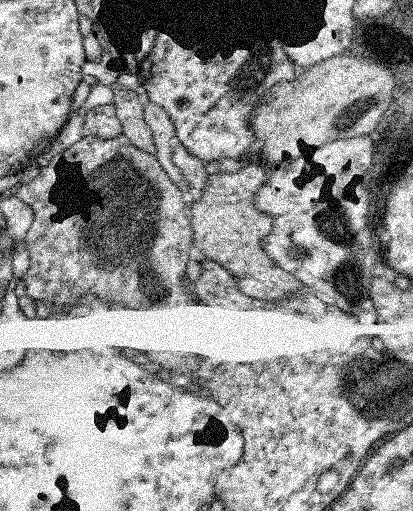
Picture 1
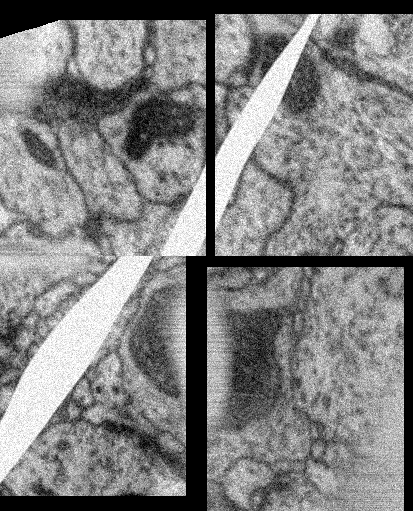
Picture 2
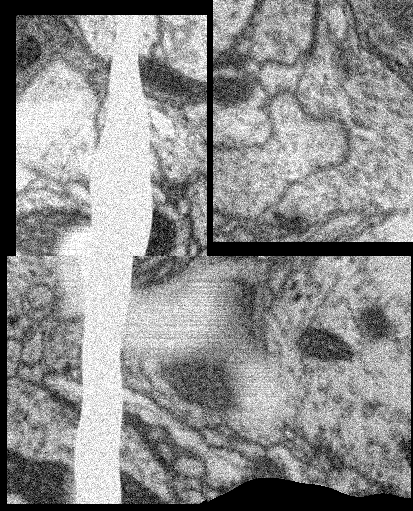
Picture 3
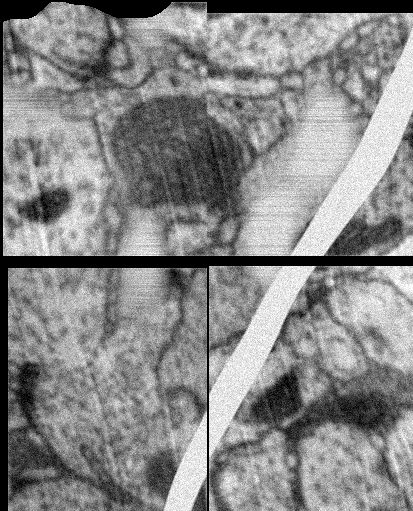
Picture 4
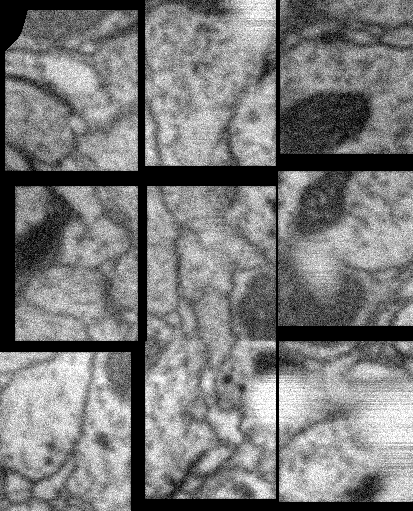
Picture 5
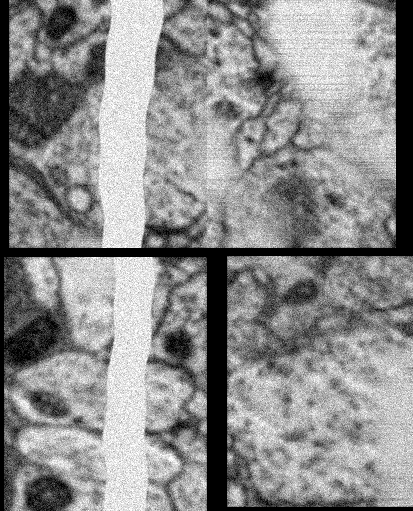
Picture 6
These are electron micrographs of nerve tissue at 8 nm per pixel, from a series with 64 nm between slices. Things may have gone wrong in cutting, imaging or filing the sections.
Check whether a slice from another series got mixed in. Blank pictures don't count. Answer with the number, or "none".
none

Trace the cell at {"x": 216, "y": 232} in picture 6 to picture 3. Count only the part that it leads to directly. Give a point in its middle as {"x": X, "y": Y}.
{"x": 241, "y": 180}

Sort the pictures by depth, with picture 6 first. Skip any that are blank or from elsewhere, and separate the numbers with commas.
6, 1, 2, 4, 3, 5

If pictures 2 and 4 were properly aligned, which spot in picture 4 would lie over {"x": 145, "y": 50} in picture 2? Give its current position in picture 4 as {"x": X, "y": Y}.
{"x": 296, "y": 460}

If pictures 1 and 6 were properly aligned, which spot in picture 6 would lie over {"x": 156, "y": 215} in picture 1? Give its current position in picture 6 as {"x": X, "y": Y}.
{"x": 253, "y": 222}

